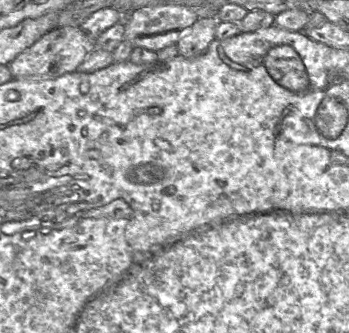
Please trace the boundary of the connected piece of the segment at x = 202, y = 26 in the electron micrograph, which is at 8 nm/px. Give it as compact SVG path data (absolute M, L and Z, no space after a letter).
M215 17L199 18L176 43L179 54L195 57L203 53L215 40L217 22Z

